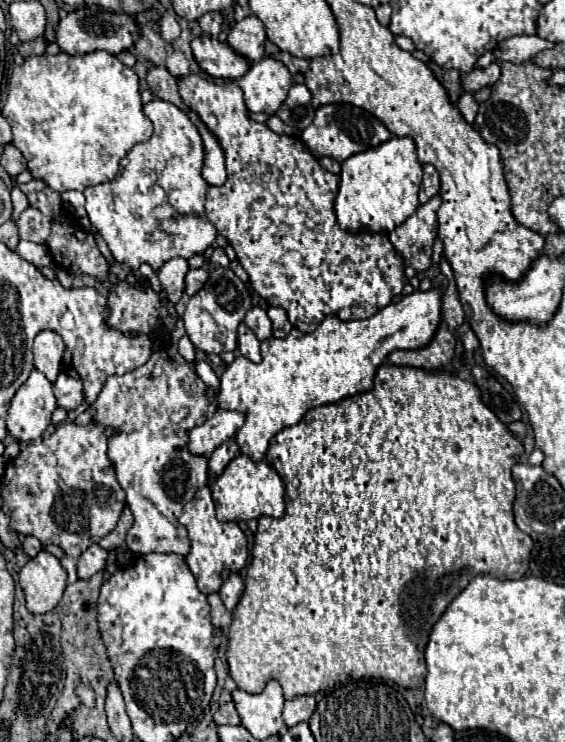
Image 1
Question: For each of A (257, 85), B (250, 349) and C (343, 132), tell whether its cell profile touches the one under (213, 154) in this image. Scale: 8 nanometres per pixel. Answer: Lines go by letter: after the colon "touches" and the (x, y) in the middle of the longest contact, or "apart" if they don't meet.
A: apart
B: apart
C: apart

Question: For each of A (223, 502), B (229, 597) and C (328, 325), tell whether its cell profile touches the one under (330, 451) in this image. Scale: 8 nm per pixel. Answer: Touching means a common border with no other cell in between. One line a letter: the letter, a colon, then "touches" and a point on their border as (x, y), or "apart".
A: touches (284, 491)
B: touches (240, 596)
C: touches (323, 405)

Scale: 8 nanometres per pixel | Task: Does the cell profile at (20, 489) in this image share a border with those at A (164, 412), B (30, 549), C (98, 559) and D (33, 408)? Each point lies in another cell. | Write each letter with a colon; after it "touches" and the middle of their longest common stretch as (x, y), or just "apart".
A: touches (110, 460)
B: touches (37, 538)
C: touches (80, 555)
D: touches (32, 440)

